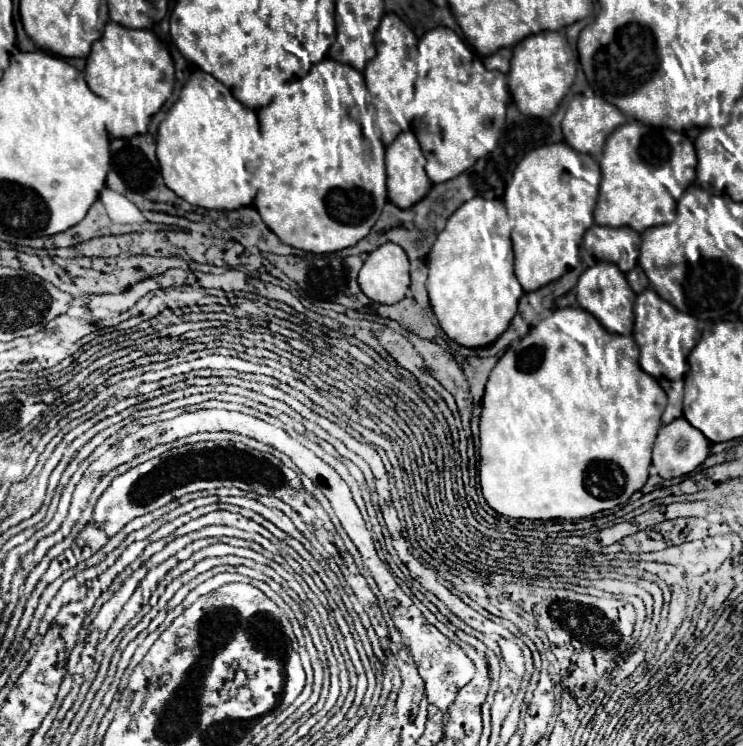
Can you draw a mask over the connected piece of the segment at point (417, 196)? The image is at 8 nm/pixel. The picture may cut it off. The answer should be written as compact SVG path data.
M411 131L399 135L385 155L387 167L387 195L389 201L401 209L409 209L421 201L429 189L431 181L425 173L423 151Z

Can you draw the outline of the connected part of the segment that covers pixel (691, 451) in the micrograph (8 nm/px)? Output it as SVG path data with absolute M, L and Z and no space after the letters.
M679 417L659 429L653 445L653 465L663 479L683 477L707 459L709 447L707 437Z

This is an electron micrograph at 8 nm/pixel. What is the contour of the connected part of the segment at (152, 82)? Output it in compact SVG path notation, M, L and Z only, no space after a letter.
M113 21L105 25L103 37L93 43L85 75L89 89L113 105L113 115L107 121L109 135L123 139L147 131L151 117L169 99L175 83L171 55L156 35L147 29L127 29Z

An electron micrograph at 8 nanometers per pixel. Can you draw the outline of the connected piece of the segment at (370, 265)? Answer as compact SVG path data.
M383 243L359 271L359 285L363 293L383 305L399 303L409 289L409 259L407 253L395 243Z

